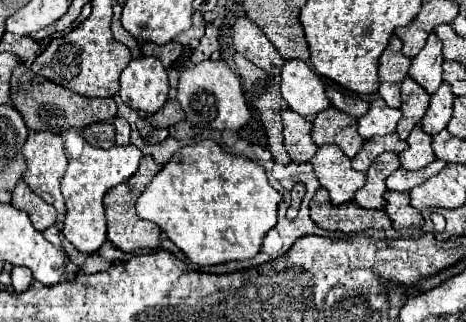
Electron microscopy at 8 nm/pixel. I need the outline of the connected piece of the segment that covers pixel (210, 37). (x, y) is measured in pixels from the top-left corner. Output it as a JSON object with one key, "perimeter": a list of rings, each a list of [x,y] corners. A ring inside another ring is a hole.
{"perimeter":[[[207,24],[205,26],[205,36],[199,40],[199,46],[191,54],[191,60],[195,64],[203,62],[203,60],[211,58],[211,54],[217,52],[217,50],[219,50],[219,28],[213,26],[213,24]]]}

